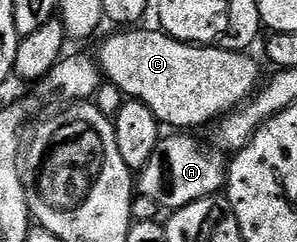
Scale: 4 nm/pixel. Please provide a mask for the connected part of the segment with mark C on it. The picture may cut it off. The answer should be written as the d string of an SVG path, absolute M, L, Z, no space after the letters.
M118 30L115 36L108 37L102 44L100 67L103 77L117 86L123 97L149 106L152 114L156 114L159 125L171 124L174 130L198 130L194 128L209 120L217 121L226 113L242 107L260 87L258 64L245 51L233 52L219 46L185 44L161 30L138 31L142 30Z

